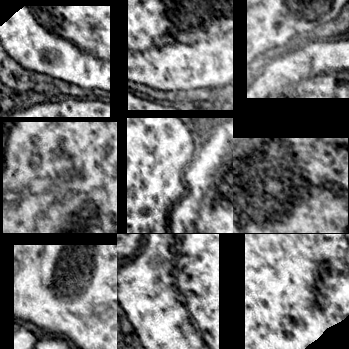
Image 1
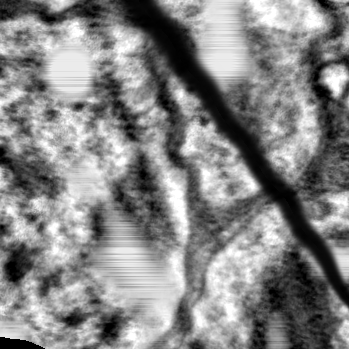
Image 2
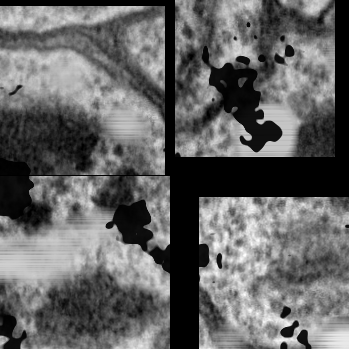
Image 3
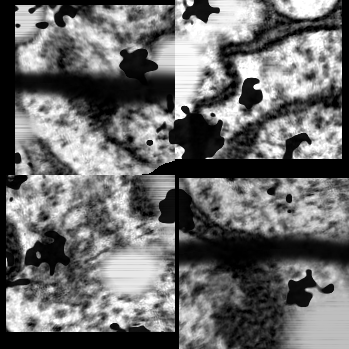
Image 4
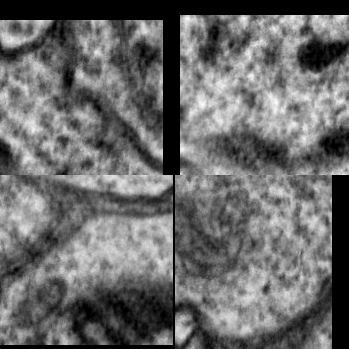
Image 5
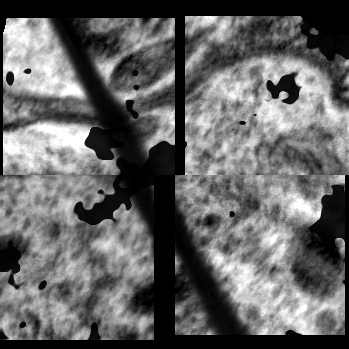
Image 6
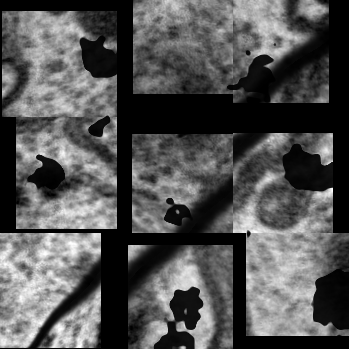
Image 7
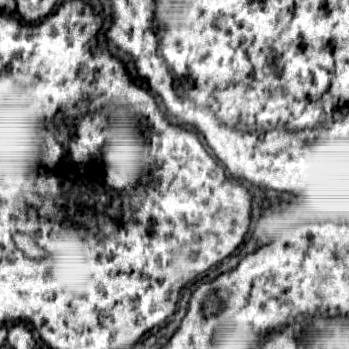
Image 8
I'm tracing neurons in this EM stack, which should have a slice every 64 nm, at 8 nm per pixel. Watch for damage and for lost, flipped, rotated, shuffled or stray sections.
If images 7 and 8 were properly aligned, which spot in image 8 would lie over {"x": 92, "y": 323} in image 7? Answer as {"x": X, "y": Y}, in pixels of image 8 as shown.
{"x": 332, "y": 99}

